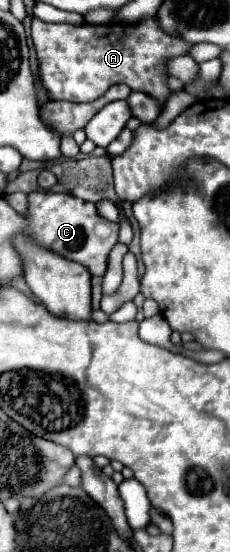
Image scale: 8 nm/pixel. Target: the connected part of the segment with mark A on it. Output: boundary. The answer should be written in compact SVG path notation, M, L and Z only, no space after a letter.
M32 18L32 42L38 56L40 82L48 90L50 100L68 100L68 102L94 102L100 98L112 84L128 84L132 90L156 96L164 100L164 86L168 72L164 70L164 62L186 54L190 48L188 42L168 36L160 30L156 18L148 18L138 24L48 24L38 18Z

